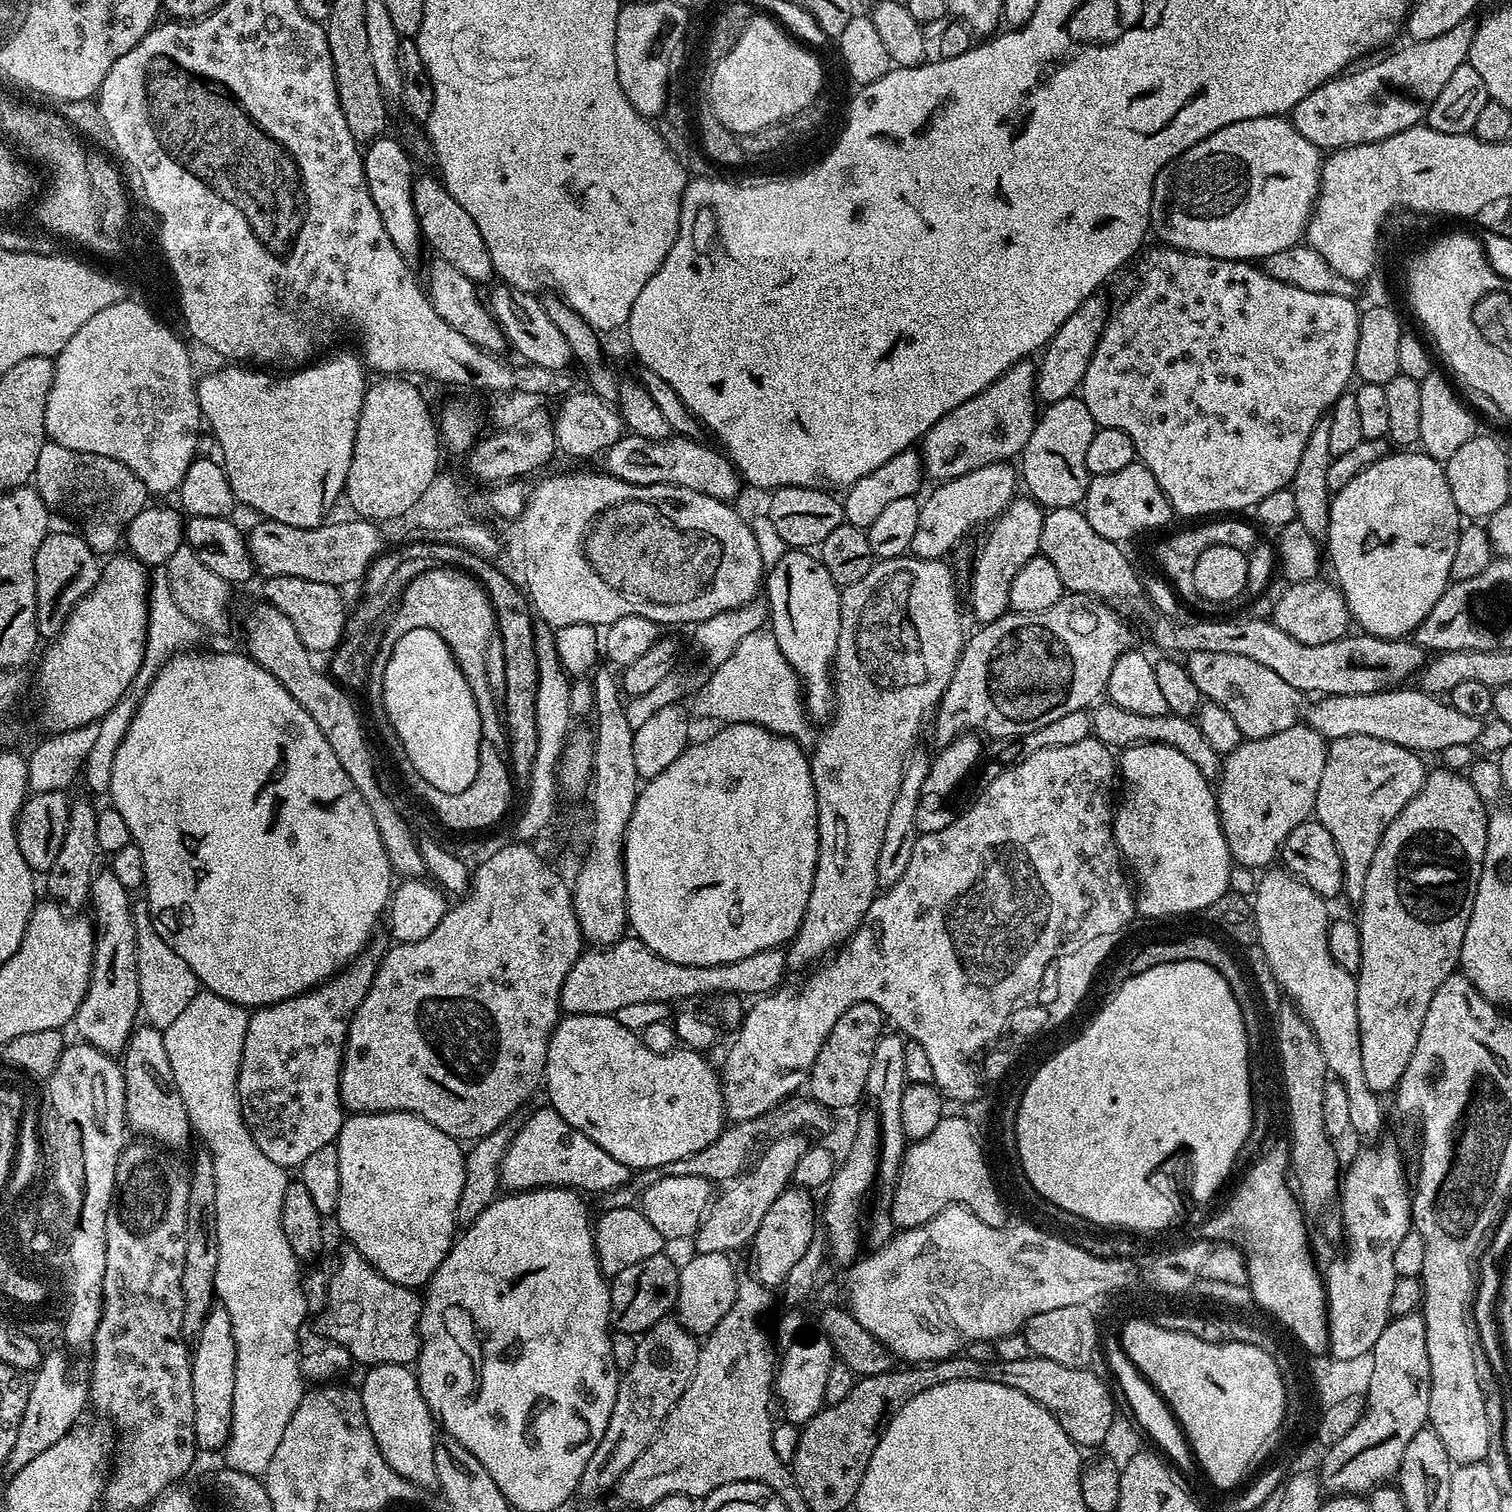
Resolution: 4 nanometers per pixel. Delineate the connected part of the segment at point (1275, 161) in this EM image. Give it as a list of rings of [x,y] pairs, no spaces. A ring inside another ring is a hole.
[[[1263,116],[1253,120],[1234,122],[1230,126],[1222,126],[1214,134],[1202,138],[1190,150],[1178,154],[1154,178],[1154,190],[1152,191],[1152,209],[1150,210],[1150,228],[1161,245],[1170,248],[1180,248],[1183,252],[1195,252],[1197,256],[1213,256],[1223,260],[1246,260],[1249,262],[1262,262],[1270,254],[1278,254],[1278,250],[1292,248],[1305,239],[1308,227],[1308,217],[1311,216],[1316,206],[1316,198],[1320,194],[1320,170],[1322,167],[1321,149],[1315,148],[1292,125],[1291,119],[1284,116]]]

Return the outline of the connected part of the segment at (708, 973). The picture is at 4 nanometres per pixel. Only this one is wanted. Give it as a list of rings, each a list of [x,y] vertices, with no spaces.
[[[628,934],[613,944],[581,951],[574,966],[570,966],[570,974],[566,974],[562,982],[560,1011],[569,1016],[611,1016],[622,1006],[651,1000],[668,1004],[672,1000],[692,1000],[695,996],[759,998],[775,993],[785,983],[787,968],[788,957],[783,947],[749,954],[746,958],[738,958],[738,962],[726,962],[722,966],[682,966],[656,956],[635,935]]]

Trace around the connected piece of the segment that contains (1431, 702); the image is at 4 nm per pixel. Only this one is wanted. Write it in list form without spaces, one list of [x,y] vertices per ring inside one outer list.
[[[1416,686],[1385,688],[1374,694],[1320,696],[1313,700],[1316,701],[1306,708],[1306,723],[1329,742],[1347,736],[1382,738],[1382,742],[1394,742],[1394,746],[1427,754],[1444,752],[1447,748],[1464,748],[1479,738],[1482,727],[1482,721],[1478,718],[1461,714],[1439,695]]]

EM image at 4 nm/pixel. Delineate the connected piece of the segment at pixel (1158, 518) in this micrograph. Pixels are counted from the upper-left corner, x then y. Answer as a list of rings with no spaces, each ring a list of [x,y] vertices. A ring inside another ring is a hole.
[[[1139,462],[1125,466],[1115,474],[1091,477],[1082,511],[1090,526],[1094,526],[1094,530],[1098,530],[1102,538],[1117,542],[1132,540],[1139,532],[1148,532],[1151,528],[1164,528],[1174,520],[1170,502],[1164,497],[1164,491],[1158,486],[1154,474]]]

